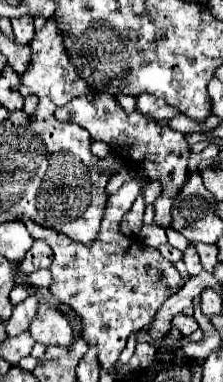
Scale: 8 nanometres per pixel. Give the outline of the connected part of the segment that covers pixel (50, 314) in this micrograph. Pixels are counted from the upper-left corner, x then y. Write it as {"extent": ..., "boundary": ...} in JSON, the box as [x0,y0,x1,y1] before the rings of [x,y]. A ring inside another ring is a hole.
{"extent":[30,302,74,348],"boundary":[[[40,302],[38,314],[30,324],[30,334],[36,342],[44,346],[70,348],[74,342],[74,332],[66,314],[62,314],[58,308],[46,302]]]}

